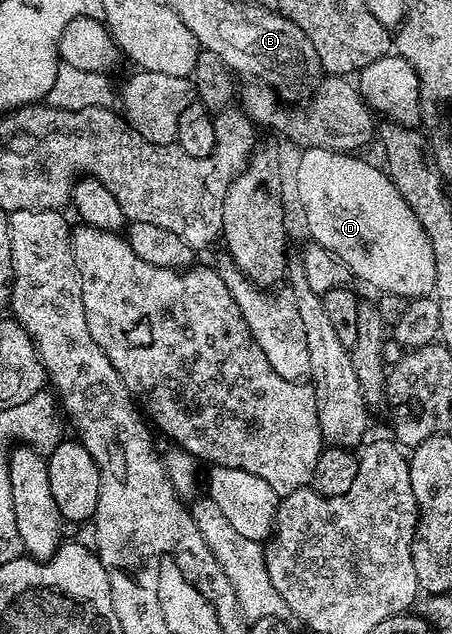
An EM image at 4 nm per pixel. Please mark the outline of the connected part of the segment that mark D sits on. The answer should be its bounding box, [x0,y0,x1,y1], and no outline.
[301,149,436,300]

